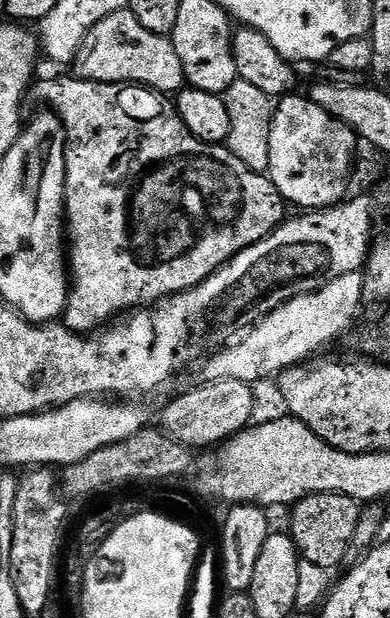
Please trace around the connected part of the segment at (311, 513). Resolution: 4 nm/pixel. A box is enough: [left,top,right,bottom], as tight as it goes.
[290,494,362,572]

